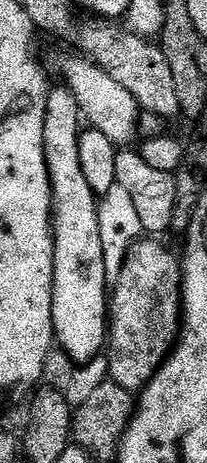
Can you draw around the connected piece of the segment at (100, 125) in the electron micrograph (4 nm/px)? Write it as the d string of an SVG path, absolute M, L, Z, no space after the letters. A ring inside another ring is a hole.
M80 55L69 56L61 64L61 76L64 87L79 102L79 110L84 123L94 132L105 135L116 146L129 146L137 136L137 115L139 109L135 98L123 90L111 74L104 72L92 59L82 58ZM78 56L78 57L77 57ZM81 59L81 60L80 60Z

